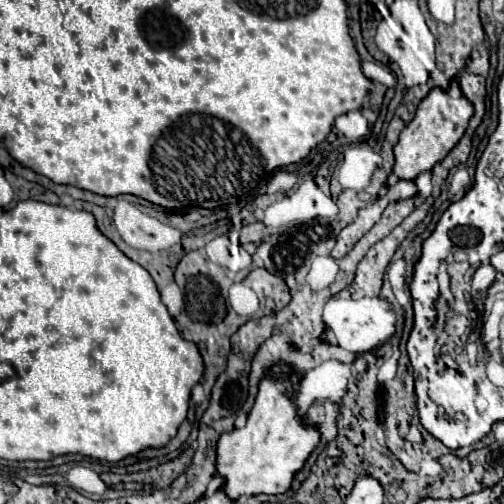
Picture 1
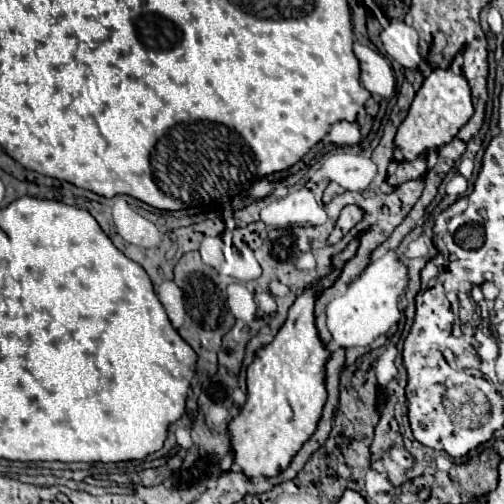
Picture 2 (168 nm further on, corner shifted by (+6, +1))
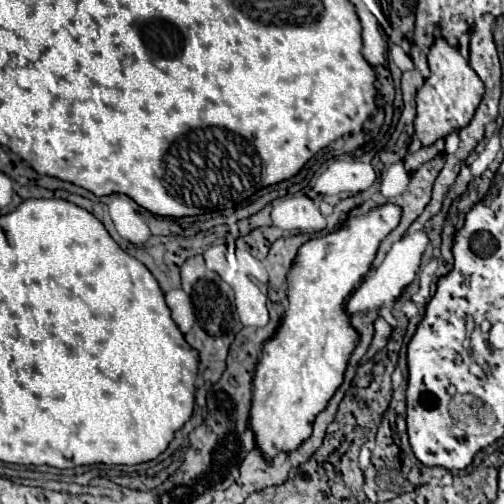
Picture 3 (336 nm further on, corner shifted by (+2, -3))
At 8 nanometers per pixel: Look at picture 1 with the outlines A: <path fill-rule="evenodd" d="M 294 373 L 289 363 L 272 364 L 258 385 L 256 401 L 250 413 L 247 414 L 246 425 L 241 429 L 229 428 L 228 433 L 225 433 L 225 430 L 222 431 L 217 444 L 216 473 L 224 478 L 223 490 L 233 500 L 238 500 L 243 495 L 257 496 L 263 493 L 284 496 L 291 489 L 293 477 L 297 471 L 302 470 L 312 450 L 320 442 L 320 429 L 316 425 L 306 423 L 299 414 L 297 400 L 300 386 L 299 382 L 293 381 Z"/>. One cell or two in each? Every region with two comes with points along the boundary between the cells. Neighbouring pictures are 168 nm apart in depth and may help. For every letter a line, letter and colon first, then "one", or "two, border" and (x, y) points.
A: one

